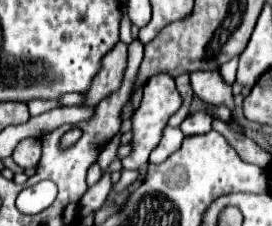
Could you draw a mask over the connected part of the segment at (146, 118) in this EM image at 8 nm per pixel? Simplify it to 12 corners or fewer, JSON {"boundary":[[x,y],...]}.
{"boundary":[[174,78],[146,82],[132,116],[126,170],[148,164],[182,98]]}

